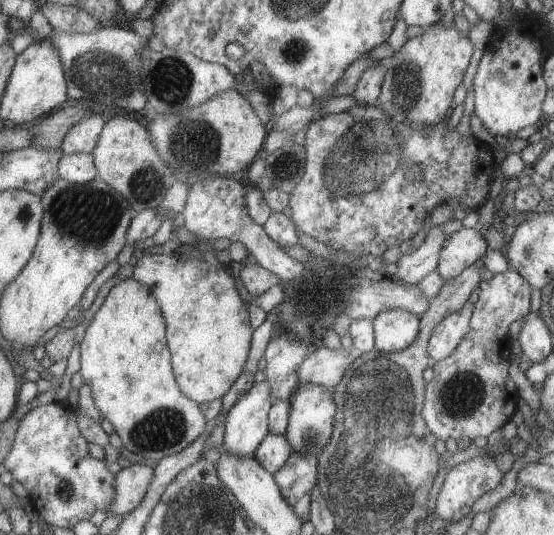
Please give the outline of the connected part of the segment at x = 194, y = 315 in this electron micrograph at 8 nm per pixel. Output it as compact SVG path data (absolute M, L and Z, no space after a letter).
M144 254L134 267L134 279L147 285L161 305L173 372L181 392L197 404L225 396L245 369L254 333L247 305L241 299L231 274L225 268L214 267L198 258Z

